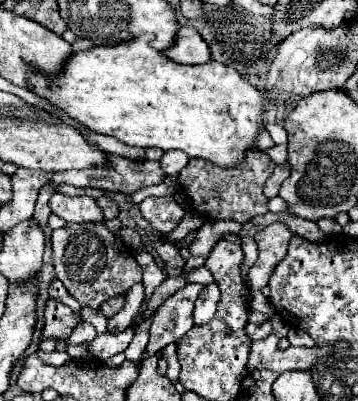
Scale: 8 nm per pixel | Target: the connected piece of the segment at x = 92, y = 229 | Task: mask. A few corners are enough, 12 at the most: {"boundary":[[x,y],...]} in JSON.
{"boundary":[[93,222],[51,234],[57,278],[99,310],[141,282],[133,252]]}

